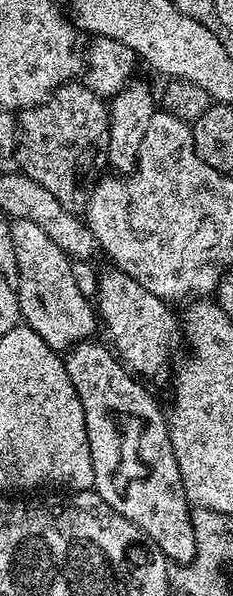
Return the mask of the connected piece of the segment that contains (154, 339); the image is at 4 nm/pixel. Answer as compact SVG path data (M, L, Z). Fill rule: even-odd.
M119 269L111 270L101 273L100 284L96 287L96 299L94 295L94 307L103 330L104 327L108 330L107 342L111 350L129 372L145 380L164 378L167 380L170 368L173 366L172 354L182 347L181 320L177 314L175 317L168 308L171 306L165 300L142 289L142 285L134 281L134 277ZM168 366L170 366L169 371Z

